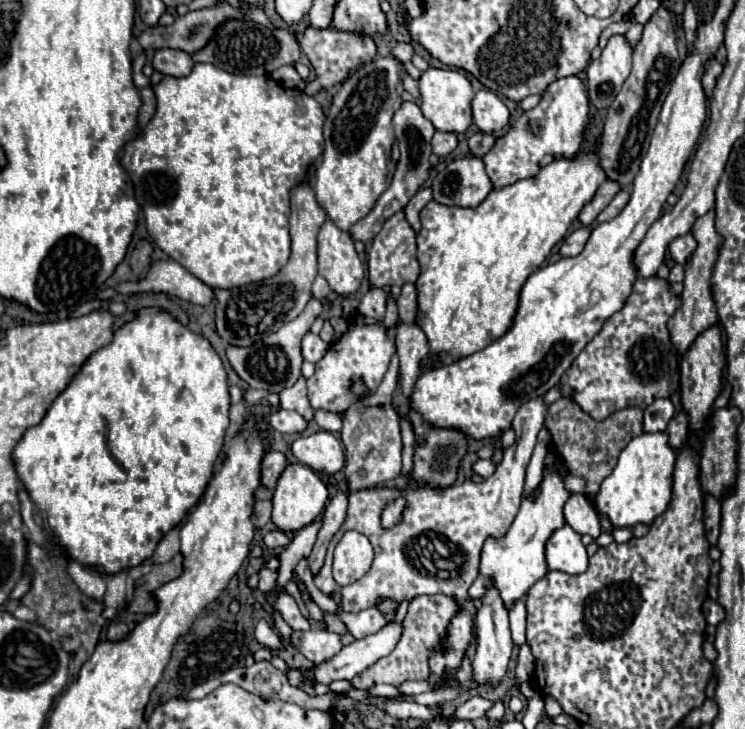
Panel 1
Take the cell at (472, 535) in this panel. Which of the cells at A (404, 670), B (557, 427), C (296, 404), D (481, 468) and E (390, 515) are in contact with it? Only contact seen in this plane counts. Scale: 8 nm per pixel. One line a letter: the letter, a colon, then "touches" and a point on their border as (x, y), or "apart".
A: touches (436, 593)
B: touches (545, 415)
C: apart
D: touches (492, 474)
E: touches (401, 512)

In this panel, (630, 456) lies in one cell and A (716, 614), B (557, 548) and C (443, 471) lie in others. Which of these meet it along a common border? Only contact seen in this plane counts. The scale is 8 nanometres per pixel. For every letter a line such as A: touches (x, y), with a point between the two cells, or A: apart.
A: apart
B: apart
C: apart

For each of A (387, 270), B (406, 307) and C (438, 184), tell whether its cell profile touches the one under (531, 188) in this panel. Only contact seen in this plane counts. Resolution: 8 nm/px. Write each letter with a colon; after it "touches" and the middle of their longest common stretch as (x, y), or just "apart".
A: touches (417, 259)
B: touches (416, 302)
C: touches (463, 206)

